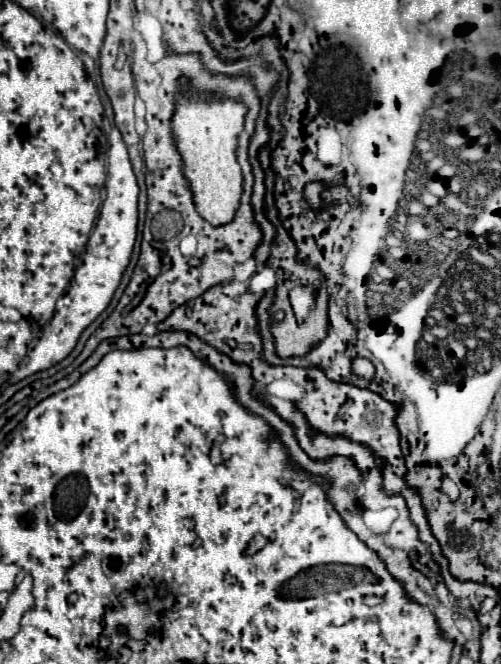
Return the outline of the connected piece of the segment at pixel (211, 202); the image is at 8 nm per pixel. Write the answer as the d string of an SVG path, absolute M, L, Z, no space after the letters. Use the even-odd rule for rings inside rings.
M181 76L179 84L183 88L175 96L175 110L169 120L171 136L183 160L183 172L193 186L191 196L195 200L195 210L211 226L223 226L235 218L235 208L239 208L243 194L243 174L237 162L237 140L243 132L243 122L249 108L239 98L201 94L187 76Z

